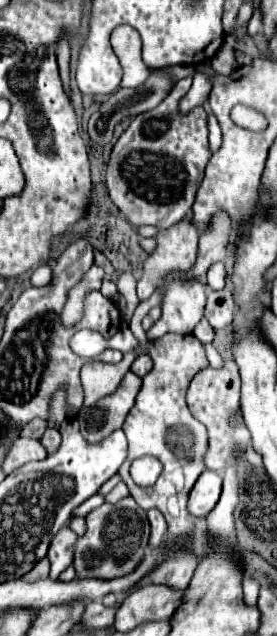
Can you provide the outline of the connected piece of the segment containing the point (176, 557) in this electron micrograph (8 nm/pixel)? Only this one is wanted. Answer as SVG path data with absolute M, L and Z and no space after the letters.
M173 550L167 560L163 560L147 578L151 584L165 584L171 590L187 588L193 572L197 568L197 558L187 550Z

